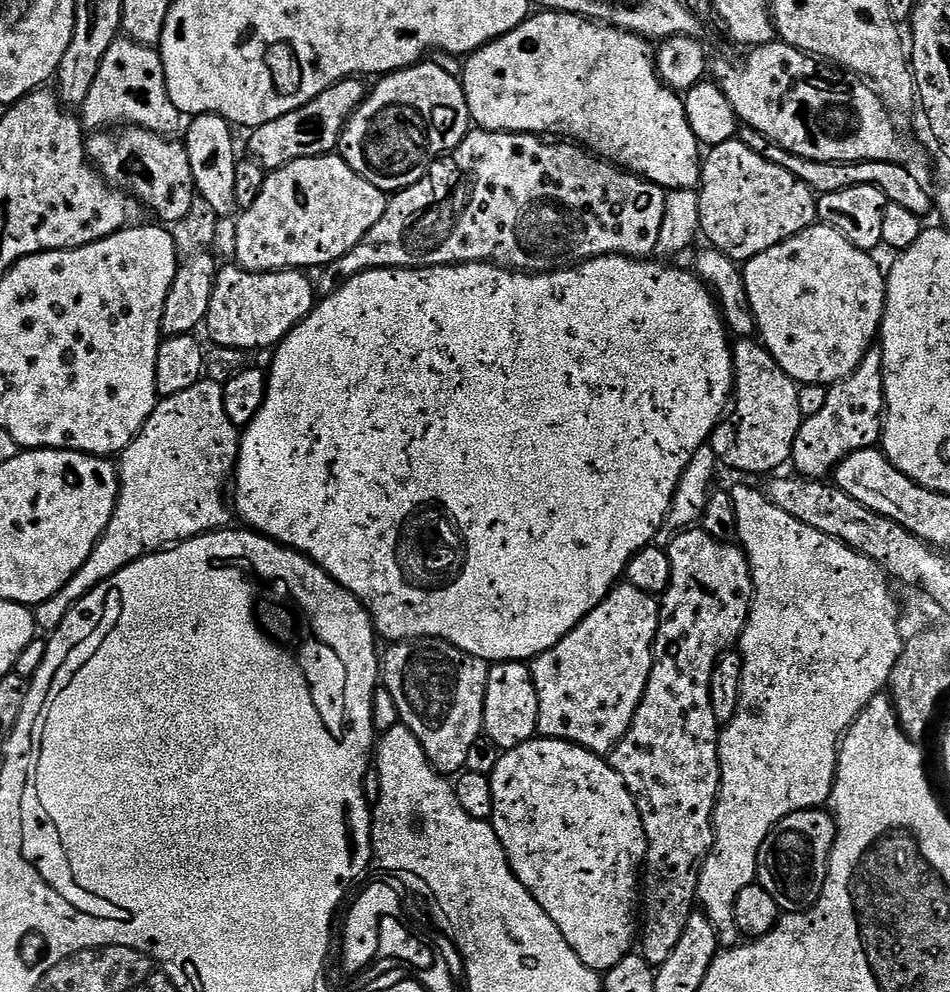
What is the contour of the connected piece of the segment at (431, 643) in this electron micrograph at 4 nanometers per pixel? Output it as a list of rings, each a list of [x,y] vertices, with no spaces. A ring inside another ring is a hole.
[[[427,638],[402,640],[389,643],[387,647],[388,649],[383,649],[382,652],[382,684],[383,687],[387,688],[391,698],[394,700],[394,706],[397,707],[397,713],[400,716],[399,723],[406,725],[414,734],[414,738],[418,738],[418,742],[422,742],[422,750],[426,750],[426,758],[435,766],[437,772],[441,774],[459,774],[465,771],[466,757],[470,746],[474,746],[474,742],[484,731],[484,687],[488,684],[489,661],[474,658],[474,654],[466,654],[445,640],[430,640]]]

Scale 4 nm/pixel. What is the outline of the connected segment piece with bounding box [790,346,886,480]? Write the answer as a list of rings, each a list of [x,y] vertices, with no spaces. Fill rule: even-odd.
[[[873,346],[862,362],[848,375],[828,388],[826,403],[818,414],[801,423],[792,447],[791,467],[805,480],[824,480],[850,454],[879,445],[884,431],[884,367],[879,347]]]

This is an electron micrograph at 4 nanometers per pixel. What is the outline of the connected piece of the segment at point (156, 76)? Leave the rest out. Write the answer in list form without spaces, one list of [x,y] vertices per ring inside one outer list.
[[[127,38],[116,39],[110,50],[106,50],[106,58],[102,58],[102,66],[98,66],[98,78],[94,78],[94,86],[90,86],[90,94],[86,94],[86,102],[79,108],[78,116],[88,130],[131,126],[172,134],[182,123],[180,111],[170,102],[166,90],[166,74],[159,51]]]

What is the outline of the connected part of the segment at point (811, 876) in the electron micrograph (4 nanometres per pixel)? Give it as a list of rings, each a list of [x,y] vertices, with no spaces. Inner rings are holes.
[[[807,808],[782,818],[762,842],[756,863],[756,879],[778,902],[781,913],[807,912],[818,902],[828,877],[828,863],[836,844],[836,818],[831,811]]]

